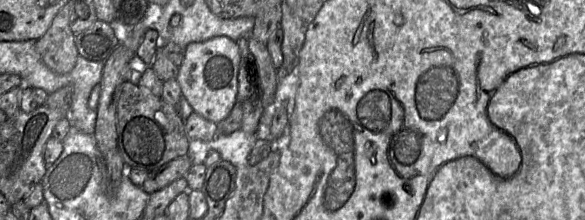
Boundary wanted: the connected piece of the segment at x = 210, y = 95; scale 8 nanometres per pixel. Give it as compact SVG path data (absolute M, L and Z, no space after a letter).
M215 37L190 43L184 49L184 59L178 69L176 80L193 112L215 124L223 121L237 102L239 48L236 41Z

